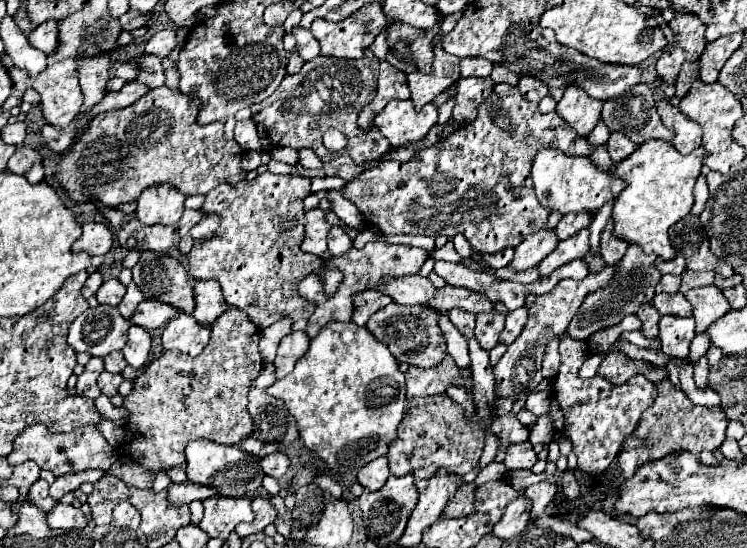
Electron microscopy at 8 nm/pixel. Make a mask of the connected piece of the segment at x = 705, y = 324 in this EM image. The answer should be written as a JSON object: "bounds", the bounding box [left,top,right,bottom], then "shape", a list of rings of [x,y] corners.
{"bounds":[685,286,731,332],"shape":[[[705,286],[705,288],[695,288],[685,294],[685,298],[693,306],[693,318],[697,322],[695,332],[707,332],[707,328],[719,320],[723,314],[731,310],[729,302],[725,300],[723,292],[717,286]]]}

